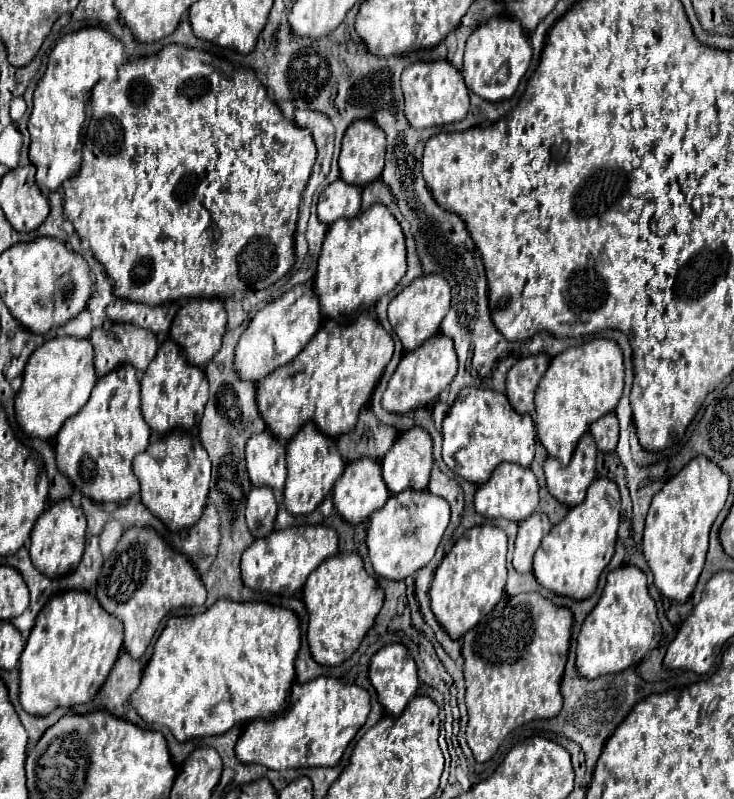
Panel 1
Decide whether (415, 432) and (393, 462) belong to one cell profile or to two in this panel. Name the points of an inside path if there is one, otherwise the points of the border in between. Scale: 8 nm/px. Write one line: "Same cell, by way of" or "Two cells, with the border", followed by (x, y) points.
Same cell, by way of (392, 461)

